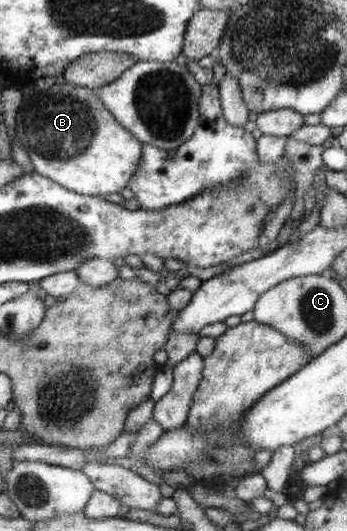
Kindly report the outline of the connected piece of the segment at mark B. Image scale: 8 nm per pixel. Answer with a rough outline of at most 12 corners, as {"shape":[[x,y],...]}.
{"shape":[[93,89],[22,99],[33,172],[76,194],[126,192],[143,142]]}

